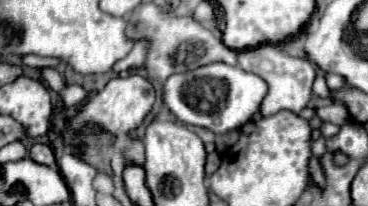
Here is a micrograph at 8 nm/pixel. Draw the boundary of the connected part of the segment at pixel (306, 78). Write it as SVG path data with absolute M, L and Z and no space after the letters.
M262 44L258 48L240 50L238 52L238 66L246 72L258 74L268 84L268 94L260 104L262 116L272 116L280 110L292 110L298 114L302 108L308 106L310 96L312 96L312 82L316 76L316 70L308 60L288 56L276 44Z

